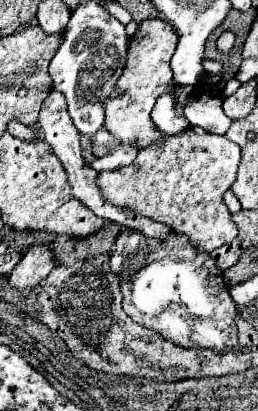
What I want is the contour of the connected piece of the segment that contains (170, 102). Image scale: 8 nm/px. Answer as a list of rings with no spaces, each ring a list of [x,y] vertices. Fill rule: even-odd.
[[[166,92],[156,100],[156,108],[152,110],[154,126],[166,136],[180,134],[182,130],[188,128],[188,120],[180,116],[174,108],[176,108],[176,96],[174,92]]]

